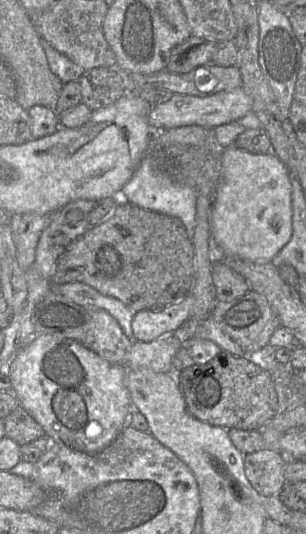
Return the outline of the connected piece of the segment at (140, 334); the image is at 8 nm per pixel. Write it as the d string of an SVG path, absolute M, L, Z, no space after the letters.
M190 293L181 301L161 309L142 310L132 320L133 340L151 342L164 334L170 334L189 318L193 305Z

